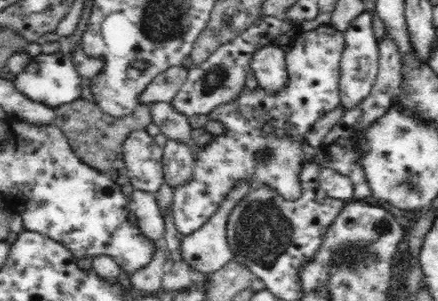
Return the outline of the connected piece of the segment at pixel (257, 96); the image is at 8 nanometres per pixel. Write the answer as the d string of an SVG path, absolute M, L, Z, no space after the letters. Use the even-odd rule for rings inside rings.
M322 24L310 31L296 33L290 48L286 51L286 84L280 90L257 89L249 91L242 88L238 95L229 103L221 103L208 117L225 124L225 135L215 137L213 143L205 146L199 153L199 161L194 163L194 175L183 185L177 185L173 191L173 224L181 235L189 235L205 225L213 215L219 211L219 207L225 203L225 193L229 193L235 187L237 179L249 179L251 183L261 181L266 187L275 189L281 197L287 201L297 201L301 197L302 190L299 182L299 171L303 161L301 147L305 143L305 135L309 125L313 125L317 119L321 119L327 112L335 109L340 103L340 61L345 49L343 28L335 24ZM257 151L268 151L268 155L261 160Z

